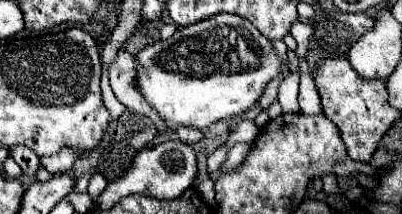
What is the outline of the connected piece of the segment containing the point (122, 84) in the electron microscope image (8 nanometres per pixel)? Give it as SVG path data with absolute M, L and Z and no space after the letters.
M119 49L115 59L107 65L107 73L109 73L109 83L111 83L115 97L123 105L147 115L157 125L159 131L165 131L165 121L141 99L141 95L135 87L135 57L131 53Z

